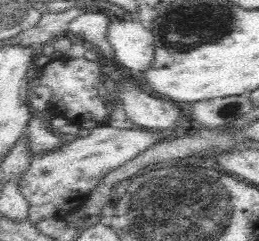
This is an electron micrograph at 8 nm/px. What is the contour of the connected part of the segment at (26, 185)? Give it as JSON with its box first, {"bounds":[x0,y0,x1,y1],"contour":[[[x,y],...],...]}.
{"bounds":[19,122,171,225],"contour":[[[108,122],[90,130],[86,137],[64,137],[59,149],[32,153],[30,166],[19,180],[20,192],[27,200],[29,220],[36,225],[40,220],[62,219],[80,208],[89,192],[106,174],[134,160],[142,151],[170,137],[171,132],[132,128],[119,129]]]}

